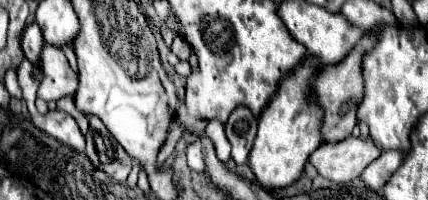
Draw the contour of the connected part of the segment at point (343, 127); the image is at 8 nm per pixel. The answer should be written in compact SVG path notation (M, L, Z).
M375 29L371 35L365 35L357 47L337 65L325 65L321 67L313 89L317 95L319 105L325 109L325 121L323 121L323 139L325 141L341 141L351 135L351 131L357 127L357 107L363 99L363 57L377 45L379 29Z

